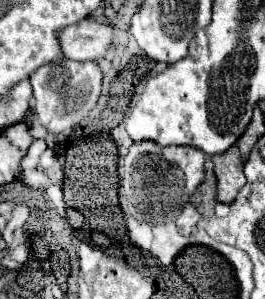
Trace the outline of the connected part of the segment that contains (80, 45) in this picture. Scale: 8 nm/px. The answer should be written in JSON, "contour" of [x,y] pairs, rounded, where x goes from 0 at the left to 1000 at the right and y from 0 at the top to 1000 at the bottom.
{"contour":[[[306,67],[238,97],[223,147],[249,197],[321,204],[396,194],[426,147],[426,87],[358,67]]]}

